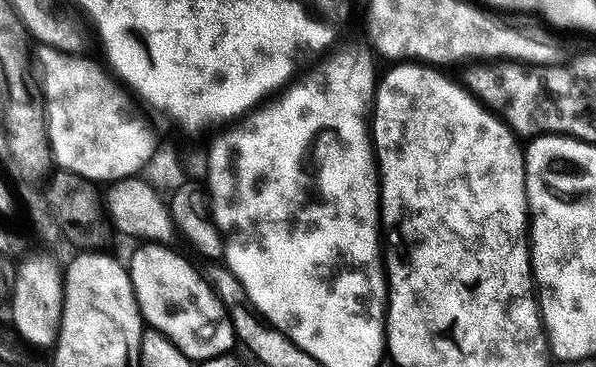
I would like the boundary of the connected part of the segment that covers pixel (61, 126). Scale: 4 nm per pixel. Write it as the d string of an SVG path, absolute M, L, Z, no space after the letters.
M39 45L36 62L40 67L42 92L46 99L46 131L50 136L53 161L61 169L71 170L99 184L132 178L141 172L154 150L159 149L160 142L153 128L142 122L133 100L126 95L127 87L105 65L97 66L90 56L65 54L51 46Z

